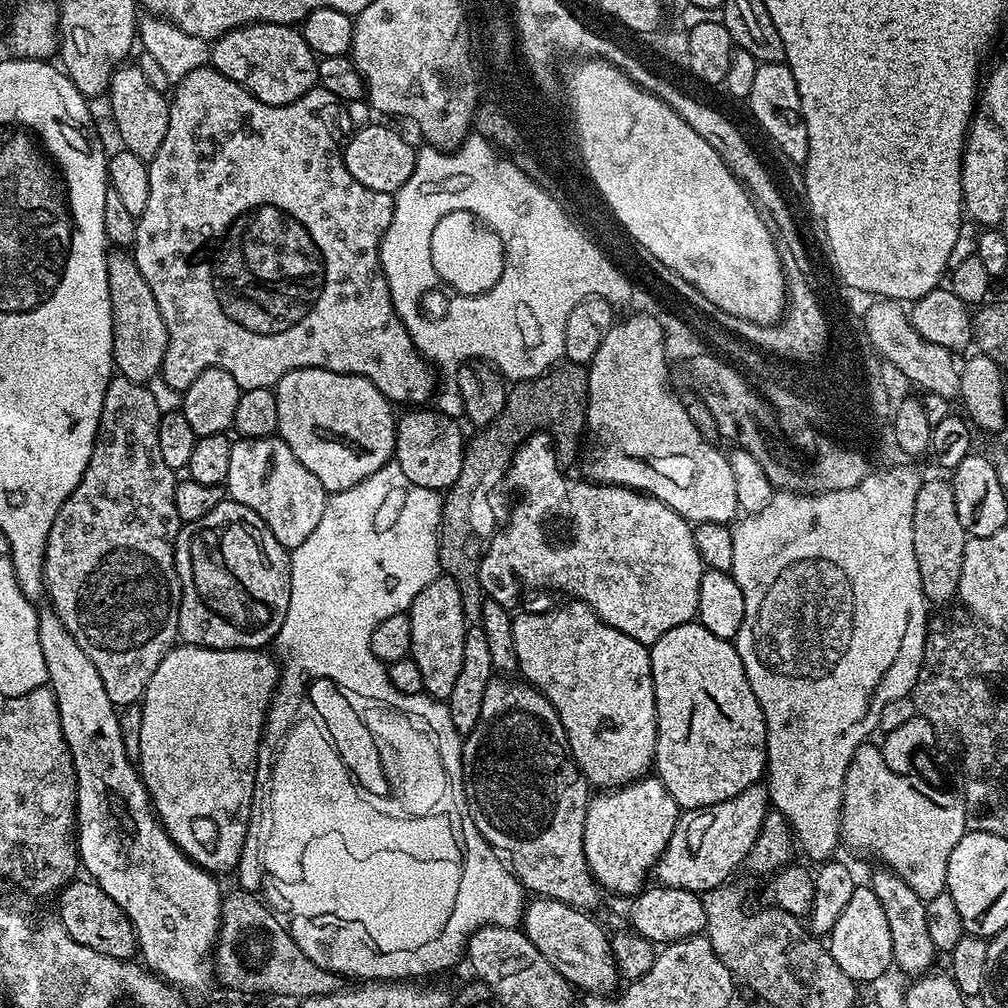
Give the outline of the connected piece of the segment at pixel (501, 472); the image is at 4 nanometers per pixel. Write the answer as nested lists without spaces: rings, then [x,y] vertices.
[[[561,363],[536,380],[521,380],[509,387],[502,414],[498,414],[496,421],[487,428],[477,431],[473,440],[471,437],[465,443],[462,470],[454,486],[443,493],[444,505],[438,533],[440,572],[458,582],[464,619],[469,625],[479,625],[480,618],[484,615],[486,597],[480,587],[480,563],[488,550],[488,543],[498,531],[491,496],[500,483],[505,483],[517,448],[532,433],[543,432],[551,436],[556,458],[561,465],[569,466],[575,460],[577,463],[582,433],[586,428],[588,369],[583,363],[568,363]]]

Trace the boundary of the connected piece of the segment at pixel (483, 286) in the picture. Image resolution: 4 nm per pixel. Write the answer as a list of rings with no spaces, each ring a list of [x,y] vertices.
[[[452,208],[452,212],[443,212],[436,224],[432,224],[432,232],[428,232],[428,260],[438,288],[444,288],[446,294],[462,298],[481,296],[483,292],[496,292],[500,288],[500,280],[508,272],[508,244],[504,244],[500,228],[492,220],[484,220],[480,212]]]

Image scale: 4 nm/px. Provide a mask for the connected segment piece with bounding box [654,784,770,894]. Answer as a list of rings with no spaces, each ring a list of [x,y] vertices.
[[[760,784],[750,785],[726,802],[681,811],[674,834],[670,834],[670,842],[666,842],[666,850],[656,863],[654,876],[663,887],[685,888],[697,894],[727,885],[732,871],[747,859],[768,811],[768,790]]]

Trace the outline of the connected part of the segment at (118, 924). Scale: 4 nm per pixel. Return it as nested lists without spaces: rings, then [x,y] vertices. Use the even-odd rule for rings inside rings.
[[[76,878],[60,889],[60,925],[66,930],[66,934],[70,934],[70,938],[74,938],[74,942],[82,942],[82,946],[90,946],[90,950],[98,950],[98,954],[106,954],[119,960],[132,960],[138,949],[130,918],[126,918],[118,902],[114,902],[110,894],[103,892],[91,879],[83,879]]]

